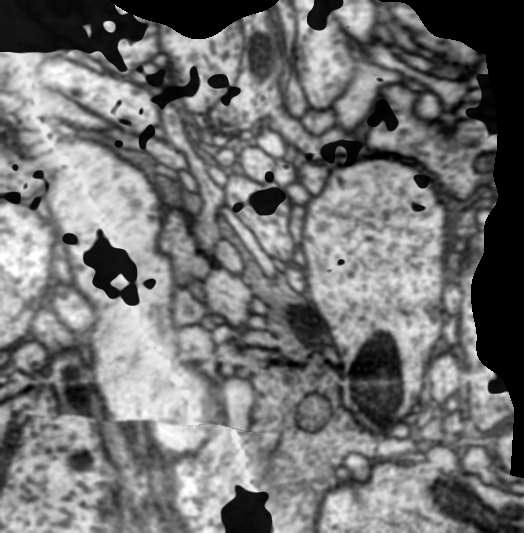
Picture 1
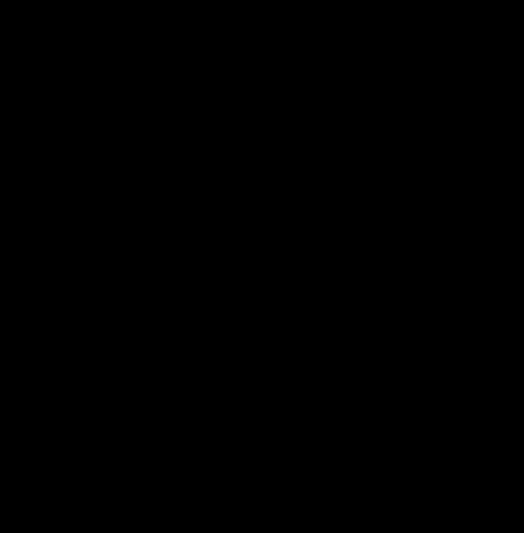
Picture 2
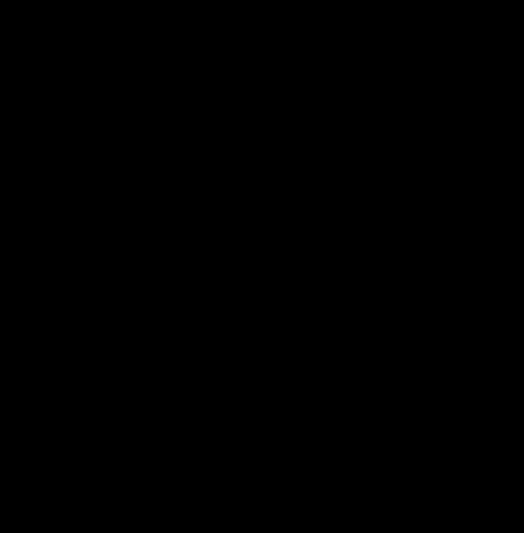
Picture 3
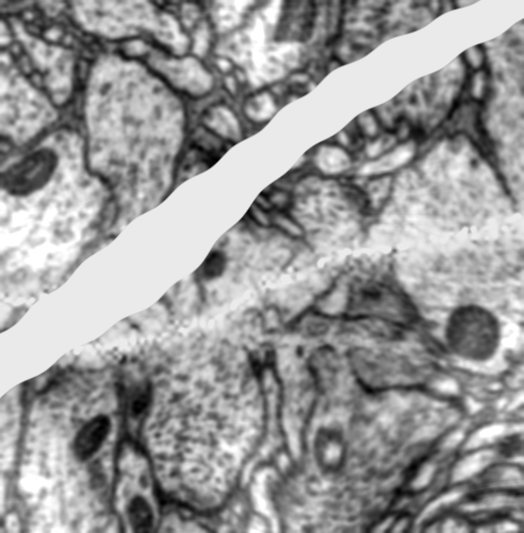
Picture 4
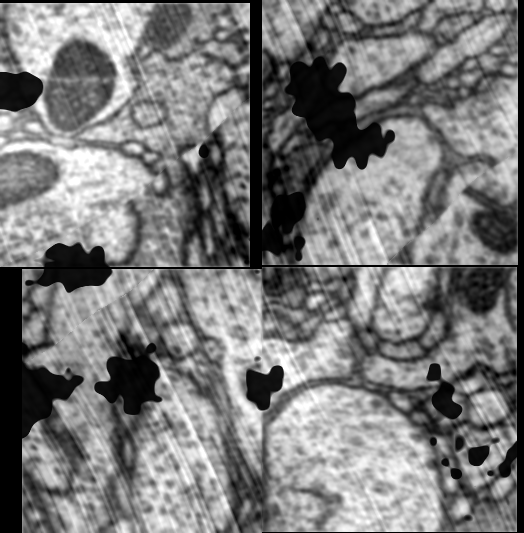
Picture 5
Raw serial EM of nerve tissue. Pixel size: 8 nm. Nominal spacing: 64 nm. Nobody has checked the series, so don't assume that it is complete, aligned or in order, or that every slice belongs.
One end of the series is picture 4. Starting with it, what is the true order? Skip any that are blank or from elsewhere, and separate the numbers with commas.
4, 1, 5

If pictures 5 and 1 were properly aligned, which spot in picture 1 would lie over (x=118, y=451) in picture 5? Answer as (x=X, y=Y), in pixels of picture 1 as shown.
(x=139, y=484)

